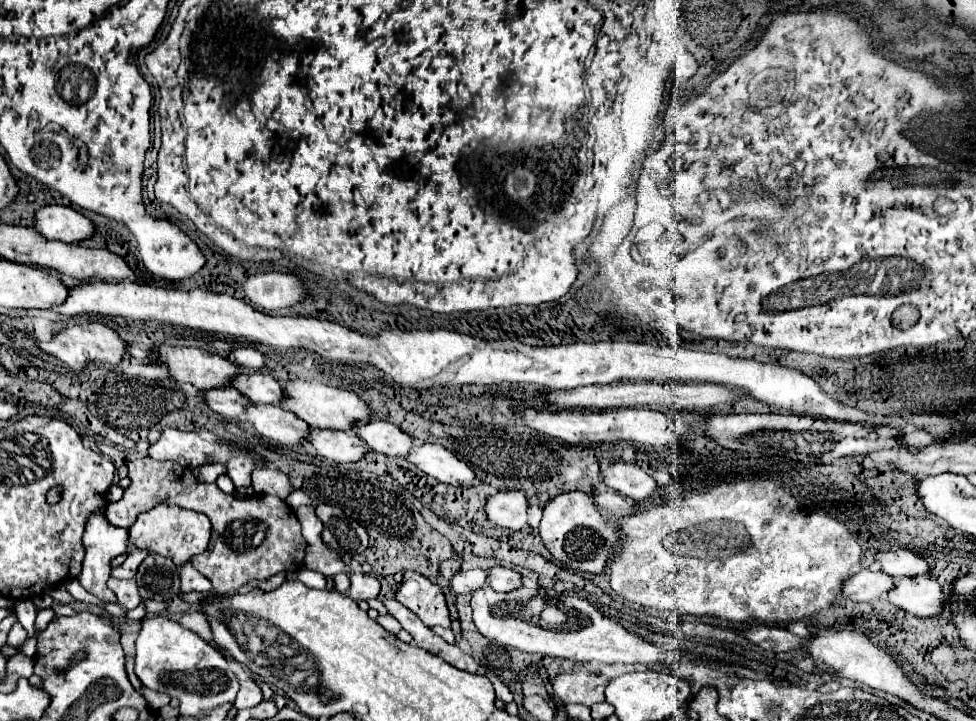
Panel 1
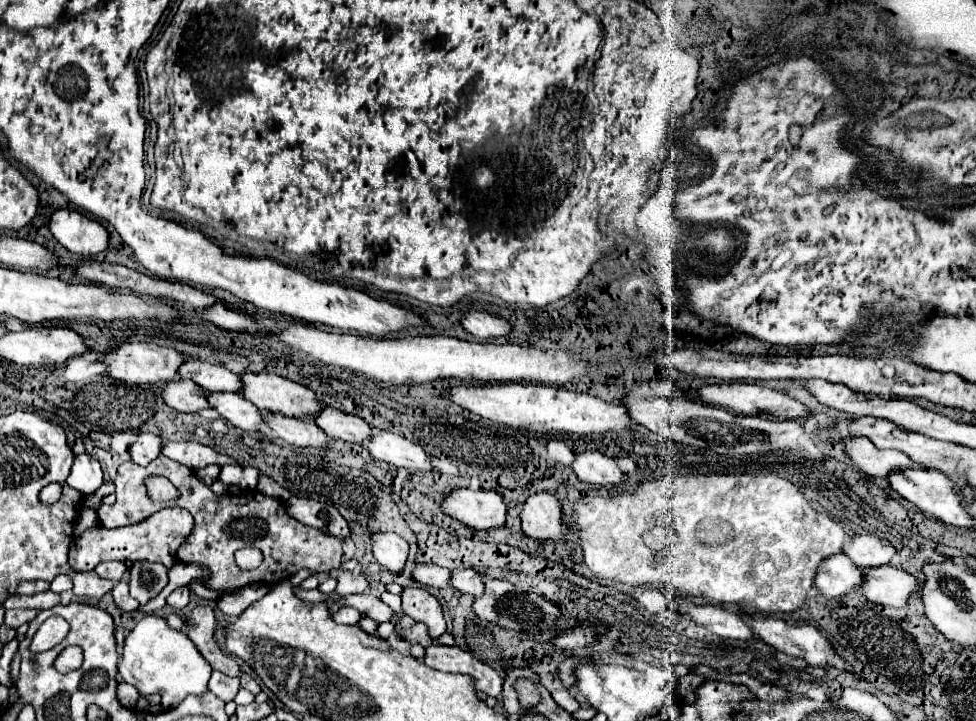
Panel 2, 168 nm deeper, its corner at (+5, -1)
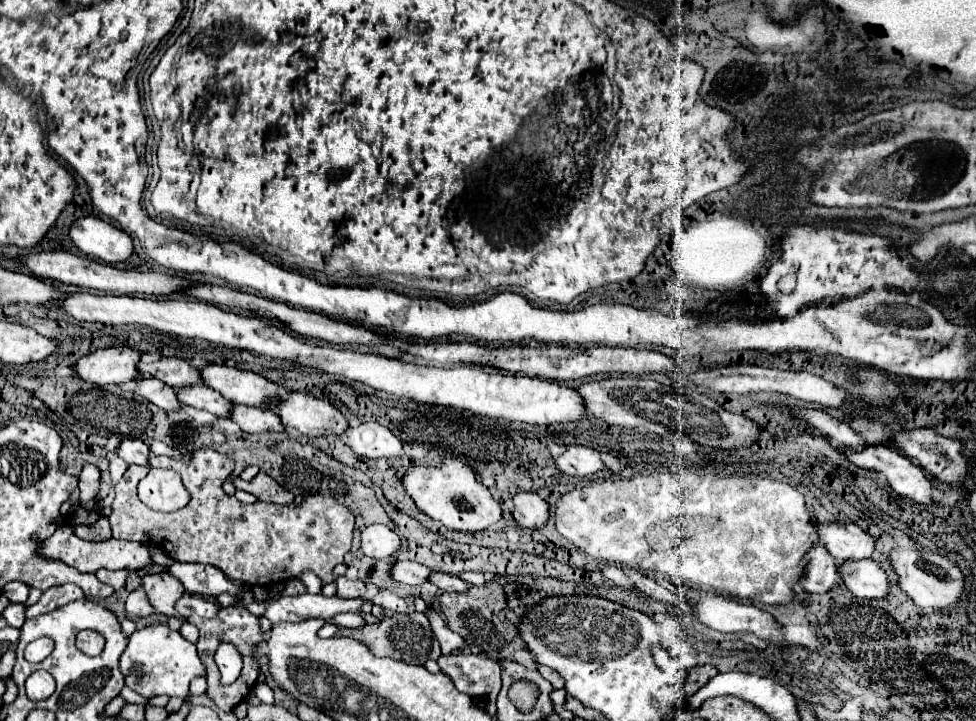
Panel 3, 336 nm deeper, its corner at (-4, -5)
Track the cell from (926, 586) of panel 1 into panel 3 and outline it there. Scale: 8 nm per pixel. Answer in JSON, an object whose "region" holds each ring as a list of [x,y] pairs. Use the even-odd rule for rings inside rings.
{"region":[[[872,559],[846,561],[842,567],[842,577],[846,587],[860,599],[886,599],[890,589],[890,579],[886,571]]]}

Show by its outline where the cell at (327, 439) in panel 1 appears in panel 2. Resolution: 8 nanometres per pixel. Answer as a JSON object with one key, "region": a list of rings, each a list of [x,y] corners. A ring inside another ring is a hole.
{"region":[[[263,413],[263,415],[267,427],[289,445],[323,449],[329,443],[329,437],[325,437],[325,433],[321,433],[321,429],[317,429],[317,425],[313,425],[311,421],[301,421],[281,413]]]}

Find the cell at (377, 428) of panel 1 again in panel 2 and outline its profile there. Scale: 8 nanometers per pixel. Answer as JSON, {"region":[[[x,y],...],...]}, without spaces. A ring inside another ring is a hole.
{"region":[[[325,407],[319,415],[313,417],[313,423],[323,429],[331,439],[343,439],[349,443],[365,443],[371,437],[369,425],[353,415]]]}

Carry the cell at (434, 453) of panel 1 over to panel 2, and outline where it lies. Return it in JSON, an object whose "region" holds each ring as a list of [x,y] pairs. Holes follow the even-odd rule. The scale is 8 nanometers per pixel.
{"region":[[[375,431],[375,435],[367,443],[369,453],[395,467],[405,467],[405,469],[421,469],[421,471],[433,471],[427,453],[405,439],[403,435],[391,433],[391,431]]]}

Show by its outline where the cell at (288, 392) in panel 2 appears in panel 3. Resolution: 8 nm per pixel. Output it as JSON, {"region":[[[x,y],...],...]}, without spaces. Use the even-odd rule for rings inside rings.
{"region":[[[220,363],[204,367],[202,379],[204,385],[220,391],[226,399],[240,405],[268,409],[270,401],[278,401],[280,397],[280,385],[268,381],[266,377]]]}

